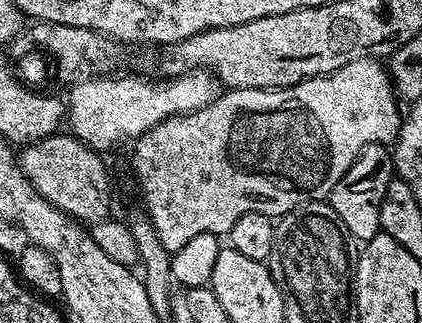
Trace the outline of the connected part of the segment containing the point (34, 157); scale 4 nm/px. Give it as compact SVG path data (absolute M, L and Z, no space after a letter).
M60 131L23 146L18 160L26 179L49 203L81 223L95 223L109 216L108 208L112 205L108 169L100 157L103 156L97 150Z

